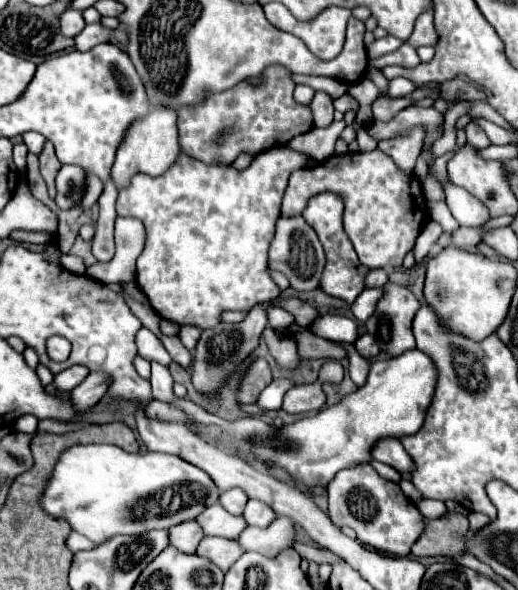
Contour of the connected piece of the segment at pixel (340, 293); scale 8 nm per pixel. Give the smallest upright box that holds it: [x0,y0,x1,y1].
[303,194,369,304]

